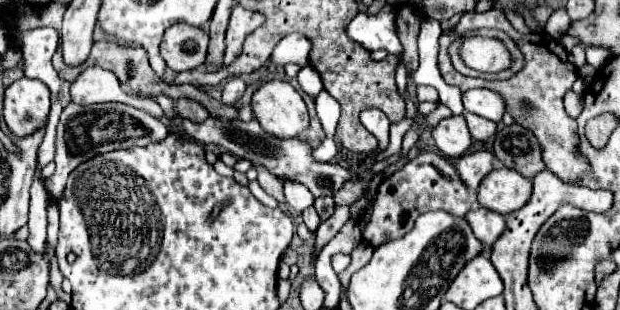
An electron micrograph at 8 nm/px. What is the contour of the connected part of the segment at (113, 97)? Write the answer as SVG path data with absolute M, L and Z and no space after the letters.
M87 68L71 84L71 100L75 104L97 104L97 102L127 102L127 94L113 72L103 68Z

